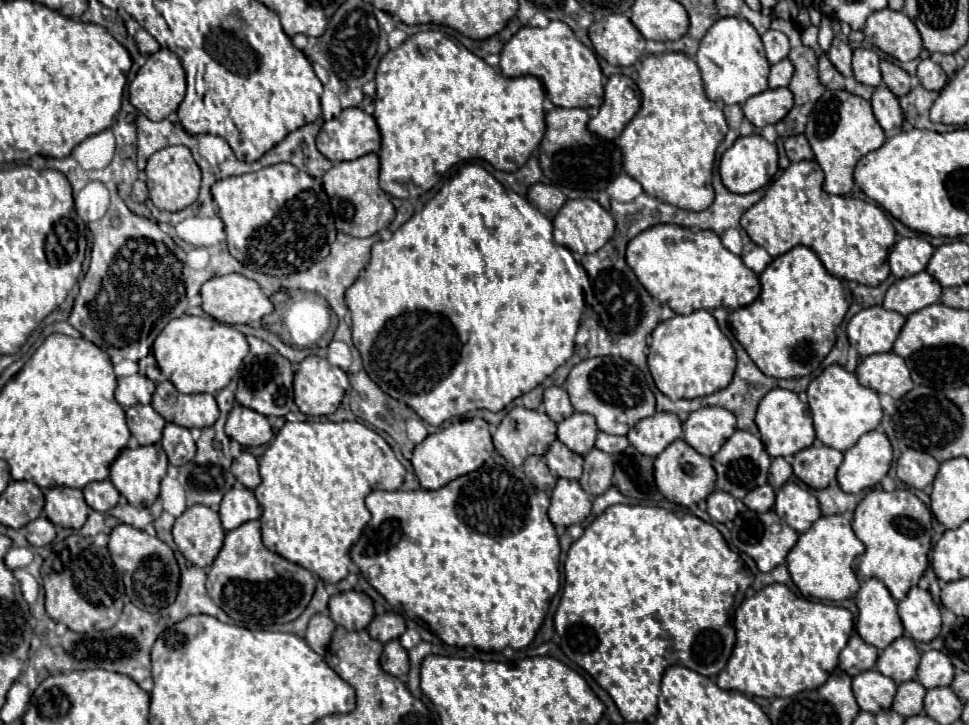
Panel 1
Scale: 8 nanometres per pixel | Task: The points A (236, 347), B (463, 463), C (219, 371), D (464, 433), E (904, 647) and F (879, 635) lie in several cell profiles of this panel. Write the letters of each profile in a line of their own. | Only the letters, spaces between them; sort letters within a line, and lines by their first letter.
A C
B D
E
F

